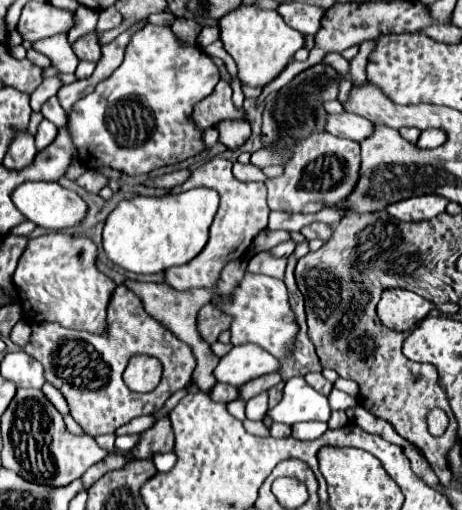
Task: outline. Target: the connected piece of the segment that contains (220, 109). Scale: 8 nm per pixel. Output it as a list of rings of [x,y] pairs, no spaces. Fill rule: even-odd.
[[[224,79],[218,81],[212,95],[206,97],[204,101],[200,101],[194,107],[194,113],[192,113],[192,119],[196,121],[196,125],[200,129],[208,129],[208,127],[218,125],[224,119],[238,119],[238,117],[246,119],[246,113],[238,111],[234,107],[234,103],[232,103],[232,87]]]

